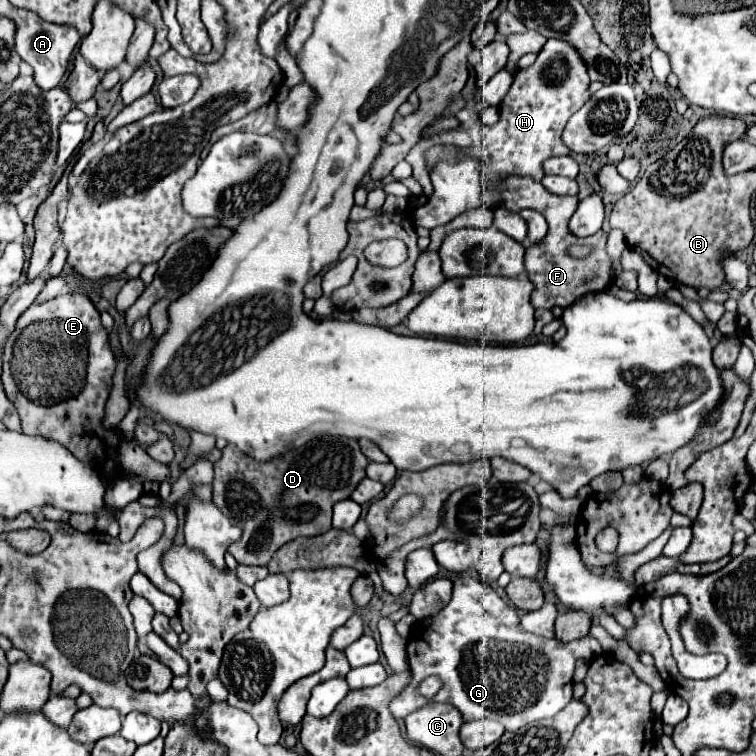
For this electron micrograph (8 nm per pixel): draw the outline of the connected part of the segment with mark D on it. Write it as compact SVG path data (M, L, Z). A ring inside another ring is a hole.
M325 436L311 440L309 444L291 450L271 462L255 462L251 456L243 454L237 446L227 444L219 462L215 462L215 480L213 480L213 502L215 506L241 528L243 536L229 546L229 552L239 564L265 566L277 548L295 540L297 536L317 536L325 534L331 528L331 508L335 502L345 500L365 478L367 458L359 450L357 440L353 438L335 438Z

